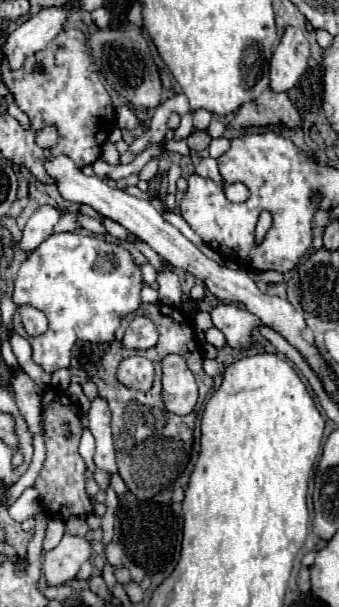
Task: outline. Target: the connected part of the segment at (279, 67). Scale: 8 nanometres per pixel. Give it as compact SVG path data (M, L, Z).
M288 27L270 63L270 89L278 93L292 89L306 71L308 55L310 55L310 43L304 31Z

